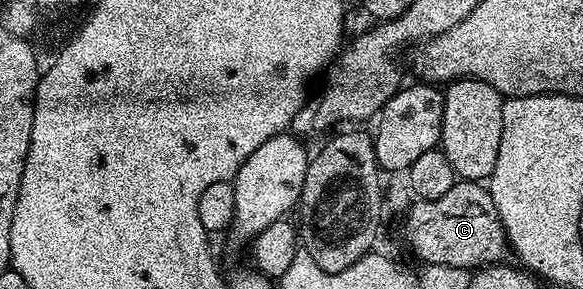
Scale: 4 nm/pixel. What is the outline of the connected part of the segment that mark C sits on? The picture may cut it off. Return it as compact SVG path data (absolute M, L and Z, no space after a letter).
M459 179L441 199L416 200L414 204L403 221L403 237L423 265L475 271L500 264L509 253L507 232L503 230L497 207L480 182Z

